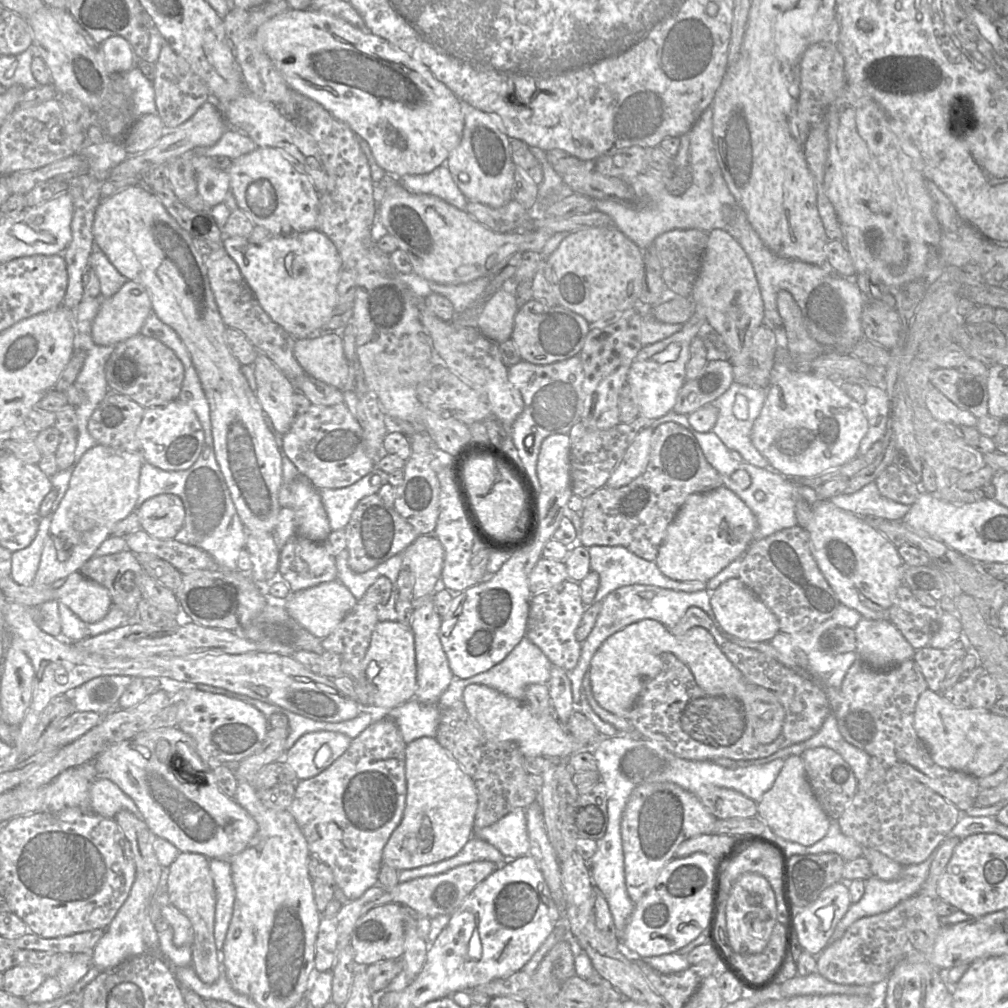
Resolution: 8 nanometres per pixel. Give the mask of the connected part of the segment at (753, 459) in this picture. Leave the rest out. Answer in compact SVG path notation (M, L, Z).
M734 382L725 393L711 402L719 410L717 422L711 431L729 450L740 453L744 461L756 467L771 469L769 461L756 449L751 440L754 421L763 408L767 391L768 386L766 388L751 387Z

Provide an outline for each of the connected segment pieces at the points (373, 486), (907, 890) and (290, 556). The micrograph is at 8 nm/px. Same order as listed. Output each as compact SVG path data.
M374 467L357 482L339 489L317 489L326 511L331 531L344 529L358 502L387 483L388 474Z
M932 853L920 864L902 866L902 871L899 877L892 881L884 881L876 877L867 879L865 882L864 895L858 902L851 904L844 917L835 927L830 942L839 940L845 934L847 929L857 920L887 912L897 906L900 902L919 892L928 877L933 859L934 855Z
M295 534L280 550L279 577L284 580L292 592L298 592L324 582L337 580L336 560L322 542L314 542Z

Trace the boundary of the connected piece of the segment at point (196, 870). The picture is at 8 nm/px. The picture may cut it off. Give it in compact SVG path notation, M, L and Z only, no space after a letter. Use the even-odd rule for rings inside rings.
M179 853L169 866L167 888L169 901L190 920L194 930L191 966L199 979L212 984L219 977L220 956L214 938L216 890L207 857L199 853Z

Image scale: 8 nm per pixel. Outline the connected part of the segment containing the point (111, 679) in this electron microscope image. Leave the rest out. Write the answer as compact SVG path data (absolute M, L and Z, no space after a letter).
M104 675L95 677L70 692L77 711L108 713L118 709L118 701L133 677Z

